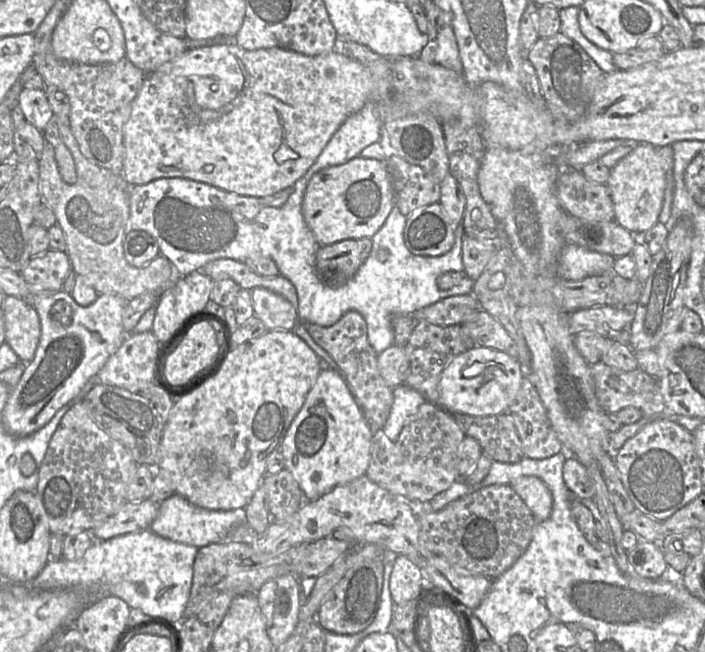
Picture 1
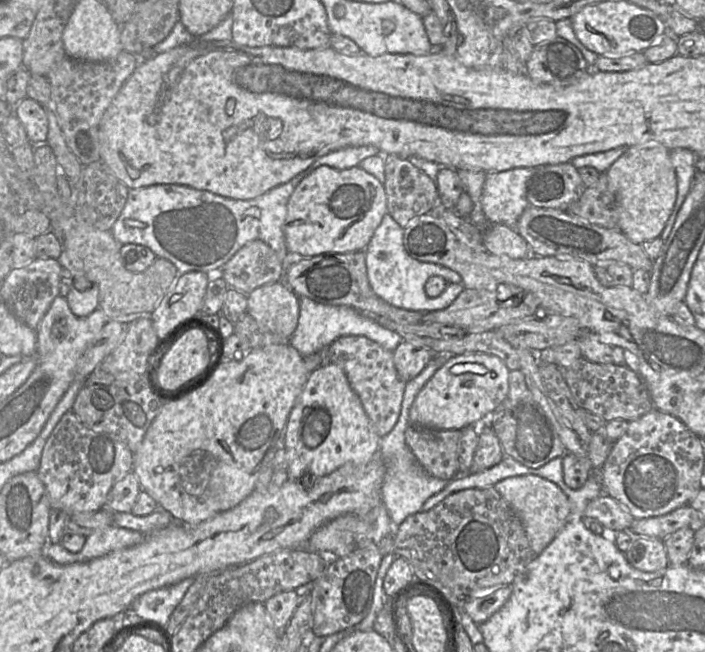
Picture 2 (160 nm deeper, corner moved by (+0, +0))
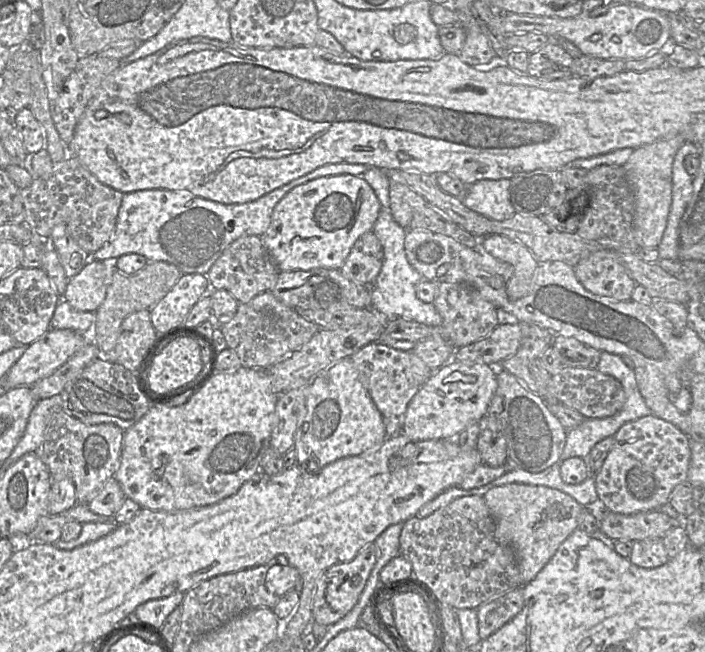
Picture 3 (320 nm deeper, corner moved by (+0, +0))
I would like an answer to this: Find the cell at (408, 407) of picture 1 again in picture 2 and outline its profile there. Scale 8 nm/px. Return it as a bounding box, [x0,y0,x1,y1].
[379,353,453,526]

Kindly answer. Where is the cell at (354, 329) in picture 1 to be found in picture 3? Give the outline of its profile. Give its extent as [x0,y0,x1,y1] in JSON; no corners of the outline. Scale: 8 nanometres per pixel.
[350,342,433,437]

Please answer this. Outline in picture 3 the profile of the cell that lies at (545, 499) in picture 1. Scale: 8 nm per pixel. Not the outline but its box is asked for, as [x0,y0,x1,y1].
[484,483,584,586]

